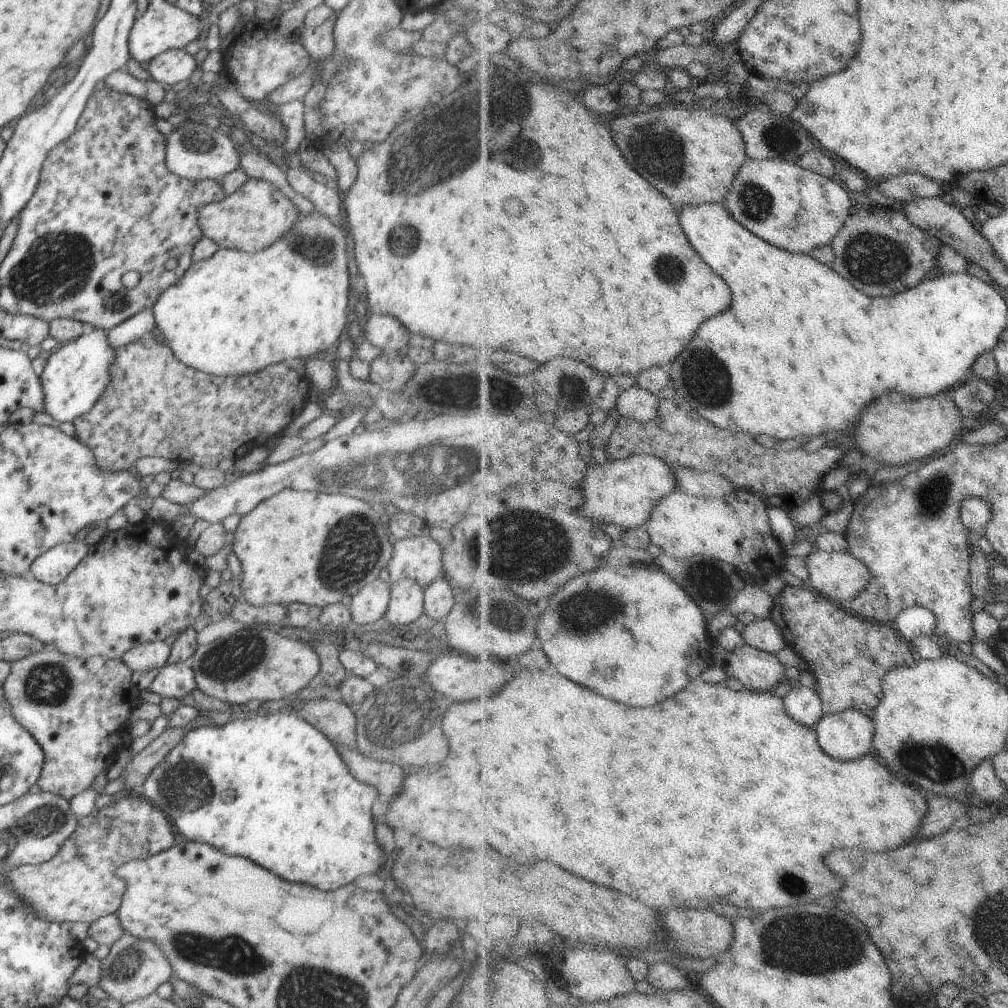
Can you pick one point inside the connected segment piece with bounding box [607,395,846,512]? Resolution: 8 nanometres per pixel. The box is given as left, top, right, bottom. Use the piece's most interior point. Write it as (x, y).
(680, 435)

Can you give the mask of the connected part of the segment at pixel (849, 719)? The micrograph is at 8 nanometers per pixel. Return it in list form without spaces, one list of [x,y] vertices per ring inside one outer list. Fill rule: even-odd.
[[[849,709],[826,715],[817,732],[822,748],[836,760],[860,760],[875,749],[877,727],[872,713]]]

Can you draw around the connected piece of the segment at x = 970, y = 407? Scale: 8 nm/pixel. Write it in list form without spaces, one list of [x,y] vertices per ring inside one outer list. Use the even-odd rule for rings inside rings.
[[[972,378],[949,395],[964,414],[980,415],[987,412],[995,400],[995,389],[992,388],[991,382]]]

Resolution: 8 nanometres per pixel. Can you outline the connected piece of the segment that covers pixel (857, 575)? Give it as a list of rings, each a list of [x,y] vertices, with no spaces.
[[[818,549],[808,560],[811,578],[807,584],[843,605],[851,605],[872,583],[870,568],[850,551],[830,553]]]

